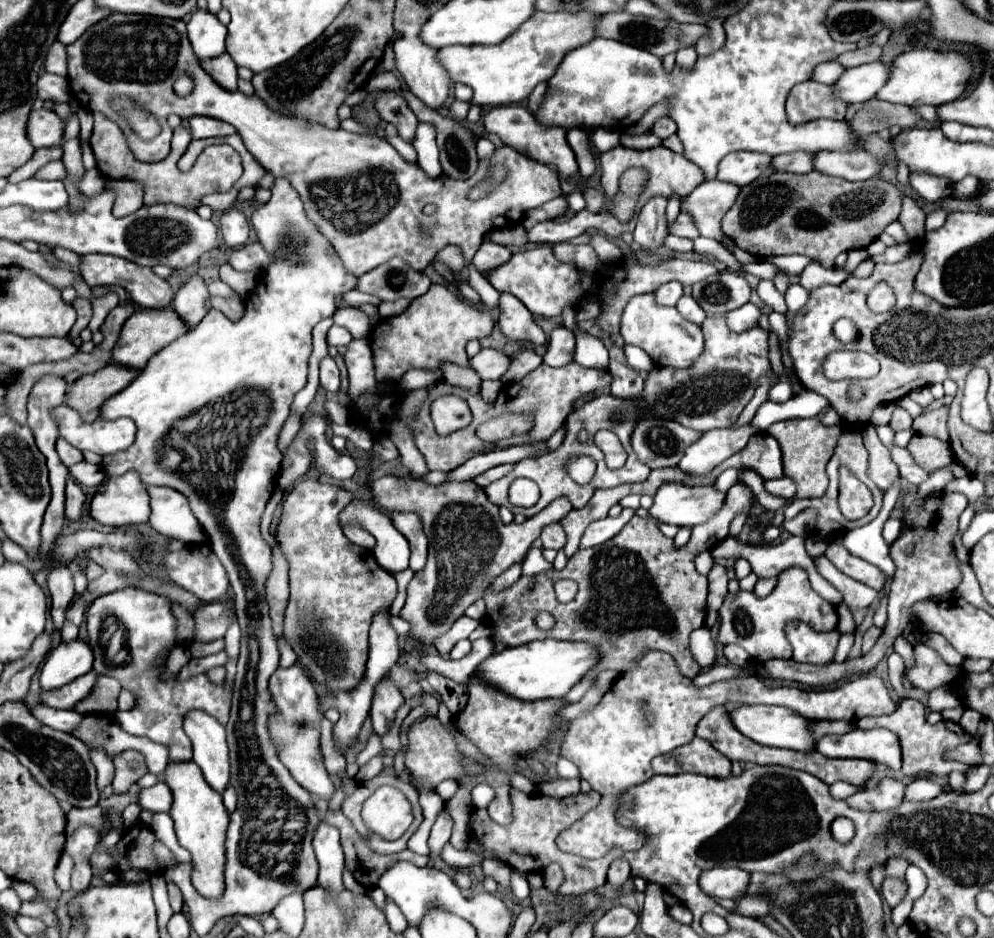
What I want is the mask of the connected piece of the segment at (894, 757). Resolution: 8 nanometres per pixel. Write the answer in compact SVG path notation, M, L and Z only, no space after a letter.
M853 728L841 736L827 734L817 742L817 752L829 758L867 758L877 764L887 764L893 770L901 770L903 764L899 738L885 728Z

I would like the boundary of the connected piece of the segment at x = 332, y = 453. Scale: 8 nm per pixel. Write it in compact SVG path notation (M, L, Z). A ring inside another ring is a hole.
M313 436L315 440L315 466L321 474L333 478L333 480L349 480L352 478L357 466L351 456L341 456L329 440L319 440L319 436Z

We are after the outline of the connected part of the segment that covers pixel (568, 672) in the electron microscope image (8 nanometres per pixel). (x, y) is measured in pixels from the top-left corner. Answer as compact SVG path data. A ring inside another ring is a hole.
M537 640L515 648L505 648L499 654L485 658L477 676L497 686L505 694L521 700L541 700L541 698L563 698L601 658L595 646L585 642L563 642L563 640Z

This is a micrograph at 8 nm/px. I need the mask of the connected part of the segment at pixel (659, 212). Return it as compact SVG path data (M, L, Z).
M653 198L649 200L641 214L637 216L637 228L633 232L635 242L639 242L641 250L647 254L655 254L663 246L663 238L667 238L667 220L665 220L667 200Z

